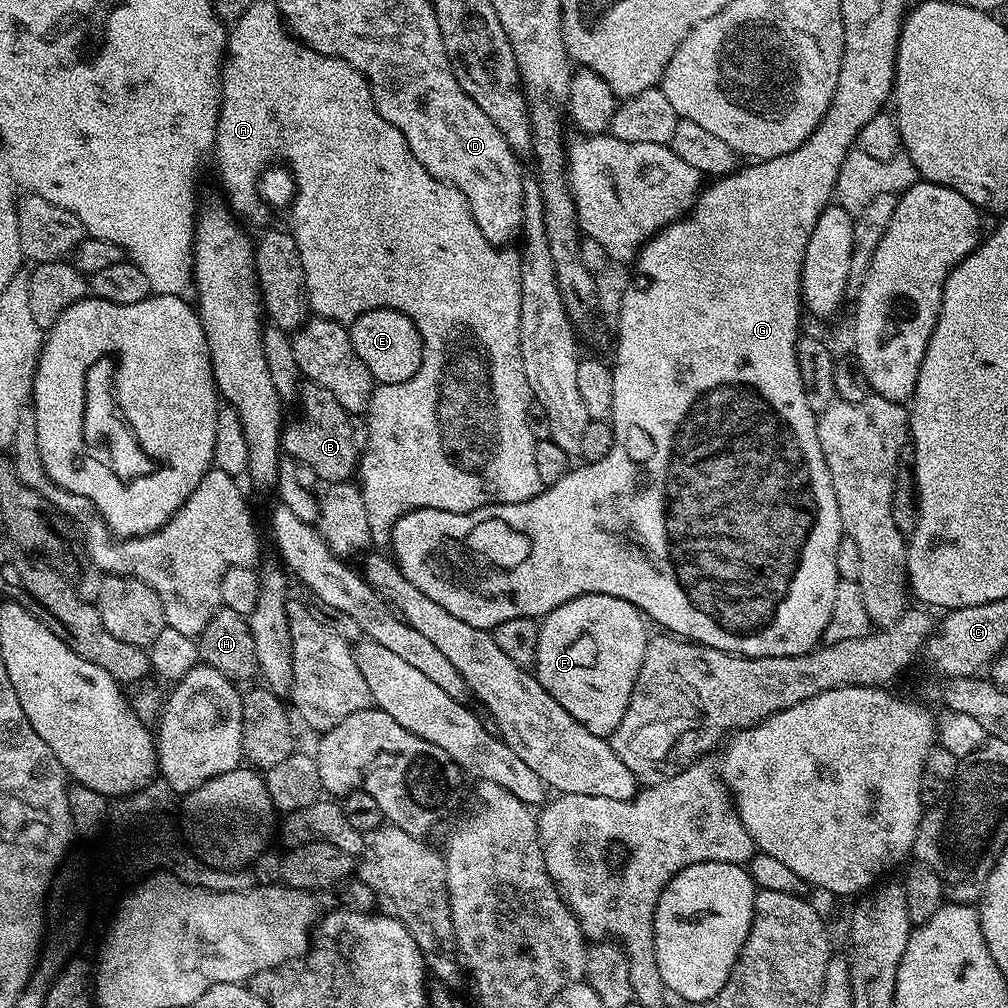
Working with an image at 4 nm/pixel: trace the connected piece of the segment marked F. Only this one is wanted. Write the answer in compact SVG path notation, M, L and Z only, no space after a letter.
M586 594L558 606L539 625L536 679L590 734L611 737L642 670L650 635L644 613L610 594Z

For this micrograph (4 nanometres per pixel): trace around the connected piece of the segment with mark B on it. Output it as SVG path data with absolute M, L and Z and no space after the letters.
M305 383L298 393L300 417L283 425L282 448L296 460L301 460L318 479L328 484L342 484L357 471L358 448L356 432L352 429L353 417L322 386Z

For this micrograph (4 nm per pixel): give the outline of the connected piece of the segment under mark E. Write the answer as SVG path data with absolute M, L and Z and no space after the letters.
M371 308L348 328L354 350L370 370L372 379L382 384L406 382L422 366L424 343L414 322L392 308Z

